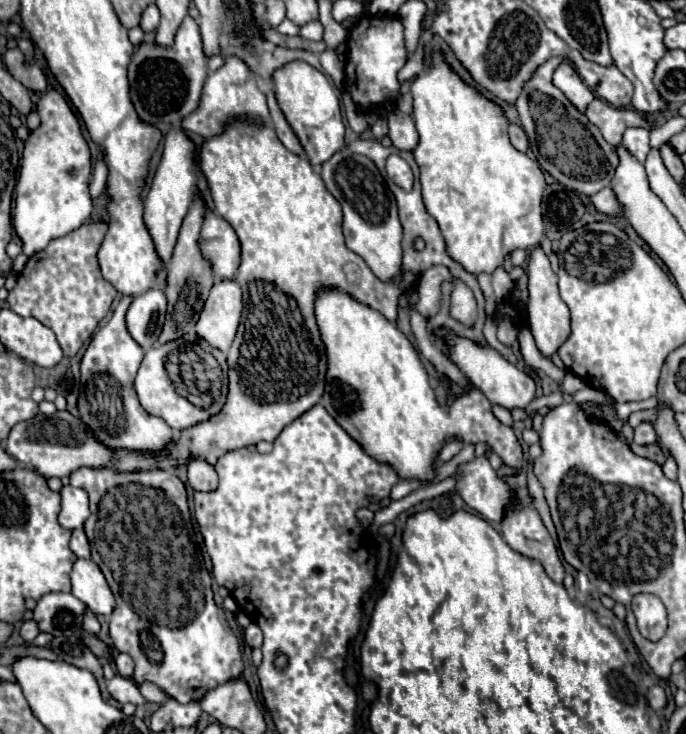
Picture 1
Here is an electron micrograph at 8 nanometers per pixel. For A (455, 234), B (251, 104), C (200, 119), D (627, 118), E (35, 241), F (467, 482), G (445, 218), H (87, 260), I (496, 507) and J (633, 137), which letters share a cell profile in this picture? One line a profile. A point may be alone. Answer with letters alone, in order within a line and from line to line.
A G
B C
D
E
F I
H
J

